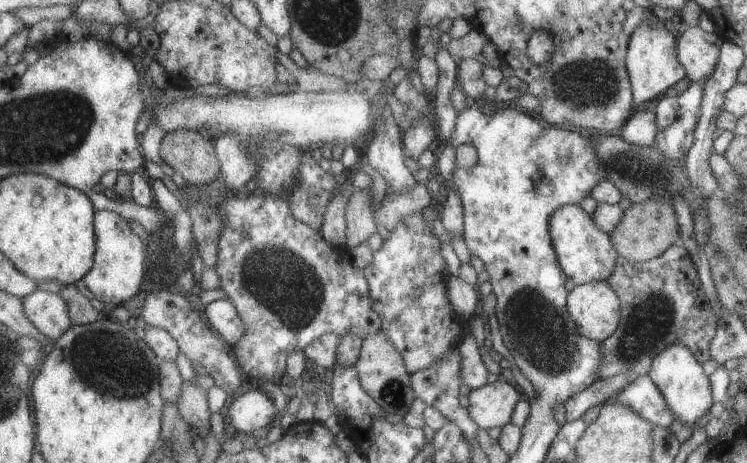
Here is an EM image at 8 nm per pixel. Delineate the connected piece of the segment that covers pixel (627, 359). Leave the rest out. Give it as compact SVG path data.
M681 243L671 245L662 255L648 261L634 263L618 256L607 281L619 299L620 317L613 334L599 343L602 358L598 371L599 379L621 373L629 373L632 378L645 375L651 359L671 343L685 345L690 353L696 356L697 362L702 363L710 358L709 341L715 334L718 322L713 309L707 304L693 261Z

